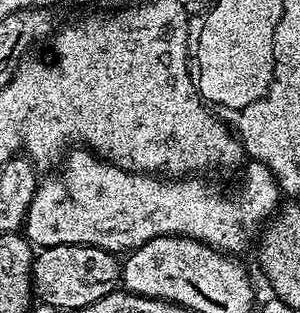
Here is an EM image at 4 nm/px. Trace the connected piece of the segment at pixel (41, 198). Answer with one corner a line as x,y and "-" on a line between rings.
72,149
63,156
60,175
52,175
37,186
22,231
28,242
40,249
54,245
90,245
113,253
131,253
159,235
183,235
185,239
197,239
199,243
210,245
215,251
240,257
251,243
253,246
265,222
276,214
282,203
280,185
272,170
255,161
247,165
248,168
243,168
244,184
240,195
231,199
211,187
204,177
163,179
151,173
123,171
87,149

